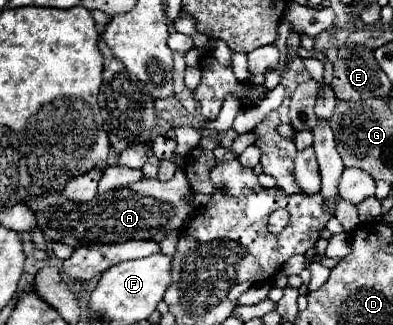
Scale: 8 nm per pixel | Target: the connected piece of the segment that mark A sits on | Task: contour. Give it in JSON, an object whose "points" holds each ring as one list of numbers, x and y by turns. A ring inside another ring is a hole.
{"points":[[177,168,175,176,169,182,141,178,117,190,97,194,93,200,83,204,65,198,63,192,25,198,23,204,35,214,37,226,51,242,63,242,71,248,79,248,91,244,151,240,157,232,181,230,181,226,185,226,189,214,193,212,193,208,185,202,185,194,193,194,193,190,189,190,185,172]]}

